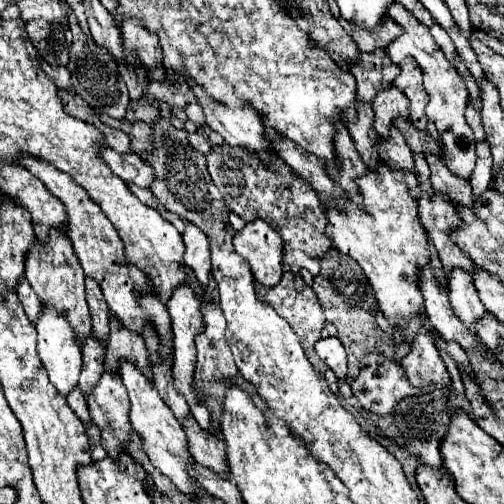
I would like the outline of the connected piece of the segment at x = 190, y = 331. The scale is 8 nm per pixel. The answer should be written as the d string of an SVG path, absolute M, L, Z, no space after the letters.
M180 286L174 290L172 298L168 300L168 312L172 316L172 328L174 328L174 386L176 390L186 398L192 416L196 418L196 422L204 428L210 430L210 412L202 402L200 390L192 386L192 378L194 378L194 364L196 364L196 346L194 346L194 338L204 332L204 320L202 320L202 312L200 312L200 302L202 298L196 298L194 290L188 286Z

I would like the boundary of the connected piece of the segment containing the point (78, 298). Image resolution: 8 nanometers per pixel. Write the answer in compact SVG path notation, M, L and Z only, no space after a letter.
M52 230L46 244L34 242L32 250L26 256L26 280L30 282L30 286L34 288L42 304L56 308L56 312L68 318L78 342L84 342L92 334L92 320L90 320L90 310L88 310L86 294L84 294L86 276L72 250L70 238L66 238L58 230Z

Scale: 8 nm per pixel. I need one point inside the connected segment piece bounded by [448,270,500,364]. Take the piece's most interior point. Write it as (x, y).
(463, 295)

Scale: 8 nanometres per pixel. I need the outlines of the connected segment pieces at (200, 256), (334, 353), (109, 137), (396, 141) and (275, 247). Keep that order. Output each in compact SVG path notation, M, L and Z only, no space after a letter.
M184 222L186 230L182 234L184 244L186 244L186 254L184 262L194 270L200 286L206 288L208 276L210 276L210 246L208 246L208 236L198 228L192 226L190 222Z
M322 338L316 342L318 356L328 364L328 368L336 374L336 378L344 380L348 376L346 372L346 350L338 338Z
M102 126L100 130L102 130L102 134L104 134L104 144L106 144L106 146L110 146L110 148L114 148L116 152L122 152L122 154L126 154L126 152L130 154L130 152L132 152L130 138L128 138L124 132L114 130L114 128L108 128L108 126Z
M398 128L390 130L392 138L380 138L380 158L396 170L406 170L416 174L414 168L414 154L410 146L406 144L404 136L398 132Z
M260 220L248 222L234 234L236 252L250 264L254 278L264 286L276 286L282 276L282 238Z

